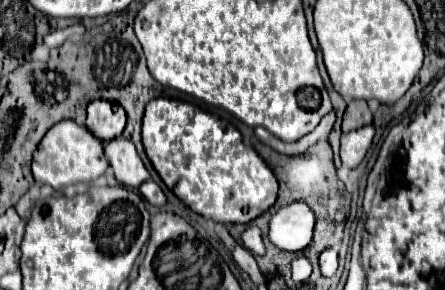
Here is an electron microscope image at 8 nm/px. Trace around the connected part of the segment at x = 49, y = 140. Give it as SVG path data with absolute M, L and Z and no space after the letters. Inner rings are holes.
M61 120L59 124L51 126L43 140L39 142L39 148L33 156L33 176L35 180L53 186L55 190L79 184L79 182L91 182L105 174L107 160L103 156L103 144L97 136L93 136L85 126L77 126L75 120Z

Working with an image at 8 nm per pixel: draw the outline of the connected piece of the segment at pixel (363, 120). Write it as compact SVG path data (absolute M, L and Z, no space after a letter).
M351 100L345 110L345 116L343 116L343 132L363 128L371 122L373 122L373 114L371 114L367 102L365 100Z

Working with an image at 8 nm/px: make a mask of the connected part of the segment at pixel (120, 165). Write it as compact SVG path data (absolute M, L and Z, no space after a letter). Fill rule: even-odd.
M113 138L105 144L105 156L115 170L115 178L129 188L139 188L151 176L129 138Z

